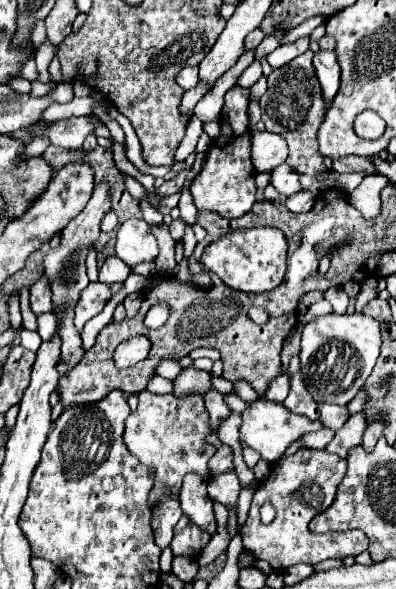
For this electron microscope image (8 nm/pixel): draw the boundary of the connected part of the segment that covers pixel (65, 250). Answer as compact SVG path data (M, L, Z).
M106 182L96 184L94 194L90 198L90 202L86 204L86 208L74 218L70 220L70 224L62 230L62 238L60 244L56 248L50 248L48 254L42 260L42 272L50 282L50 290L52 290L52 306L54 306L54 314L58 318L60 324L60 338L62 338L62 356L64 356L64 364L58 366L60 374L66 374L66 370L70 370L72 366L78 364L78 360L82 358L84 350L82 350L82 338L80 332L74 326L74 308L80 300L80 292L88 286L88 278L86 278L86 256L88 250L96 246L98 238L100 238L100 222L102 218L112 210L110 206L110 186Z

